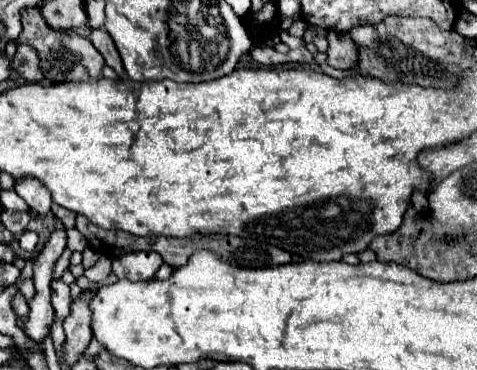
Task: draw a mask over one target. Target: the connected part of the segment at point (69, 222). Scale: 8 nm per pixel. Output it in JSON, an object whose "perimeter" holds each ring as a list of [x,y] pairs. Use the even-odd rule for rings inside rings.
{"perimeter":[[[53,204],[51,212],[53,212],[61,222],[63,222],[63,226],[65,226],[65,228],[73,228],[73,224],[75,224],[75,214],[73,214],[71,210],[65,210],[65,208],[61,208],[61,206]]]}

